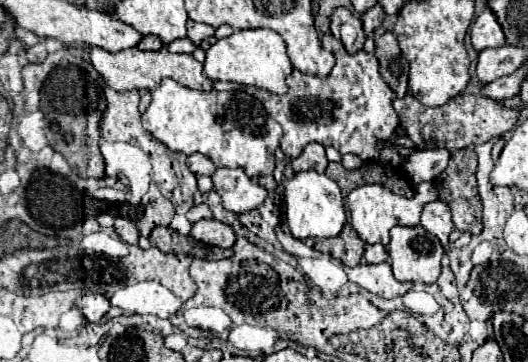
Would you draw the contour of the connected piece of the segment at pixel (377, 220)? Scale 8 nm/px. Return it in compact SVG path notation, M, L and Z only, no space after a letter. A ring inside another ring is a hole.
M423 182L415 188L415 196L413 198L405 198L399 194L393 194L391 190L385 190L379 184L365 184L359 186L355 190L349 192L347 196L347 206L351 212L351 224L357 230L357 234L361 236L361 240L365 240L367 244L389 244L389 230L393 226L417 226L419 218L421 218L421 206L438 199L438 192L433 182Z

